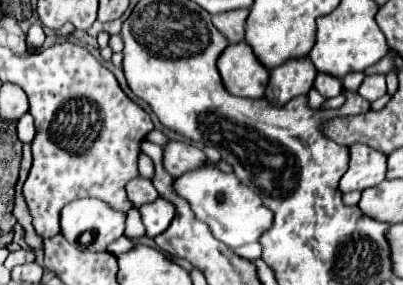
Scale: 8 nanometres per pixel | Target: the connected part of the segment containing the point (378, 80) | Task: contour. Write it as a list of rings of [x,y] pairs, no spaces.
[[[375,73],[365,77],[365,81],[359,87],[359,95],[365,97],[367,101],[375,101],[379,97],[385,95],[385,75],[383,73]]]

